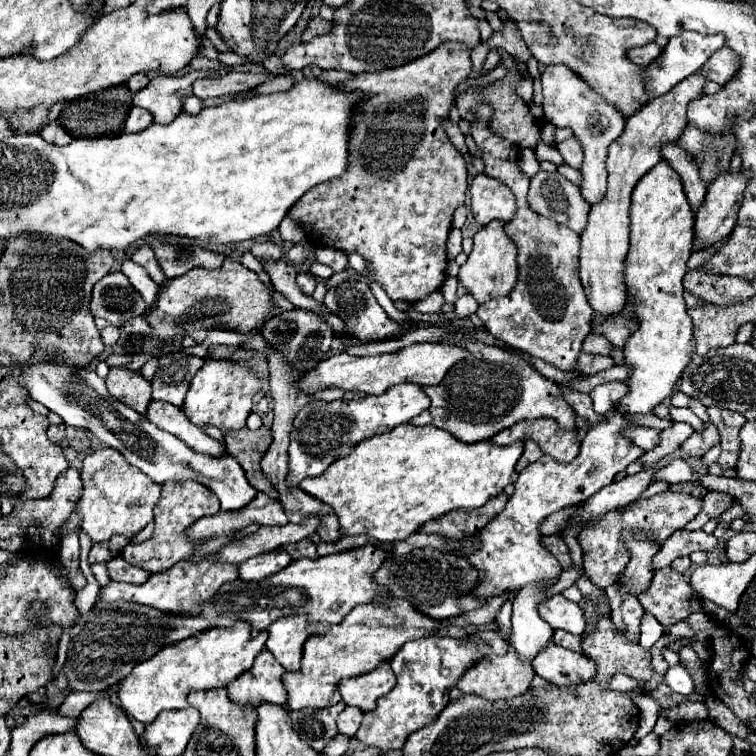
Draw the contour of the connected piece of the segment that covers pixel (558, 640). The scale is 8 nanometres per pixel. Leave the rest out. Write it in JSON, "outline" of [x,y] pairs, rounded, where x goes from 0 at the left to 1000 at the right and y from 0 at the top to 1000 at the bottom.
{"outline":[[[733,835],[730,848],[733,848],[735,853],[743,853],[746,858],[754,858],[754,861],[767,861],[767,843],[765,843],[765,840],[746,837],[746,835]]]}

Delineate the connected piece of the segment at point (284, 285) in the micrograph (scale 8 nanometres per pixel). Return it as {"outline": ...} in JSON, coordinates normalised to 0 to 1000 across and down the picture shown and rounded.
{"outline":[[[352,343],[347,345],[352,361],[357,364],[357,372],[362,377],[362,382],[368,388],[373,388],[389,406],[399,406],[399,409],[407,409],[407,411],[415,411],[415,414],[423,414],[423,417],[439,417],[439,411],[426,403],[426,398],[418,398],[415,393],[410,390],[402,390],[397,385],[397,380],[392,377],[392,356],[386,348],[370,343],[370,345],[360,345],[360,343]]]}

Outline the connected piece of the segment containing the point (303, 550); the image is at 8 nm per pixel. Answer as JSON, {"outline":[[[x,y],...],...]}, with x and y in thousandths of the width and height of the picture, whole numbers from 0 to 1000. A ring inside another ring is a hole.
{"outline":[[[402,713],[402,716],[394,716],[389,718],[386,724],[386,737],[389,739],[399,739],[399,737],[407,737],[407,739],[421,739],[421,729],[418,729],[418,721],[410,716],[410,713]]]}

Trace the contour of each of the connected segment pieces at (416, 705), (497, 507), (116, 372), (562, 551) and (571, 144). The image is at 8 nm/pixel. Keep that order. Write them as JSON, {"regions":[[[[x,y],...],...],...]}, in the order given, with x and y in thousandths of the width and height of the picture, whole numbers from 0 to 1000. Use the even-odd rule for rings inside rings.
{"regions":[[[[656,835],[627,837],[611,853],[606,853],[606,848],[598,843],[579,840],[534,851],[532,858],[526,858],[526,864],[516,874],[519,888],[524,893],[524,909],[513,919],[500,925],[495,940],[481,943],[479,959],[468,975],[481,985],[503,988],[503,993],[508,996],[516,991],[532,991],[542,970],[571,956],[587,938],[587,933],[593,933],[595,911],[606,903],[608,893],[624,877],[630,877],[630,872],[640,866],[667,866],[669,856],[672,845]]],[[[659,652],[651,663],[638,668],[635,673],[624,676],[603,676],[603,679],[590,679],[587,684],[563,692],[556,702],[563,705],[582,705],[595,713],[611,713],[616,708],[632,708],[667,671],[669,671],[672,655]]],[[[148,485],[140,499],[140,512],[164,536],[180,541],[185,549],[193,546],[198,525],[198,504],[193,504],[185,493],[164,488],[164,485]]],[[[728,708],[728,710],[717,710],[714,718],[738,739],[738,745],[743,747],[743,753],[754,753],[754,750],[757,750],[754,729],[751,729],[746,713],[741,713],[738,708]]],[[[762,181],[738,189],[735,197],[743,202],[749,218],[754,218],[757,224],[767,224],[767,221],[770,221],[770,194],[767,194],[767,189],[762,187]]]]}

